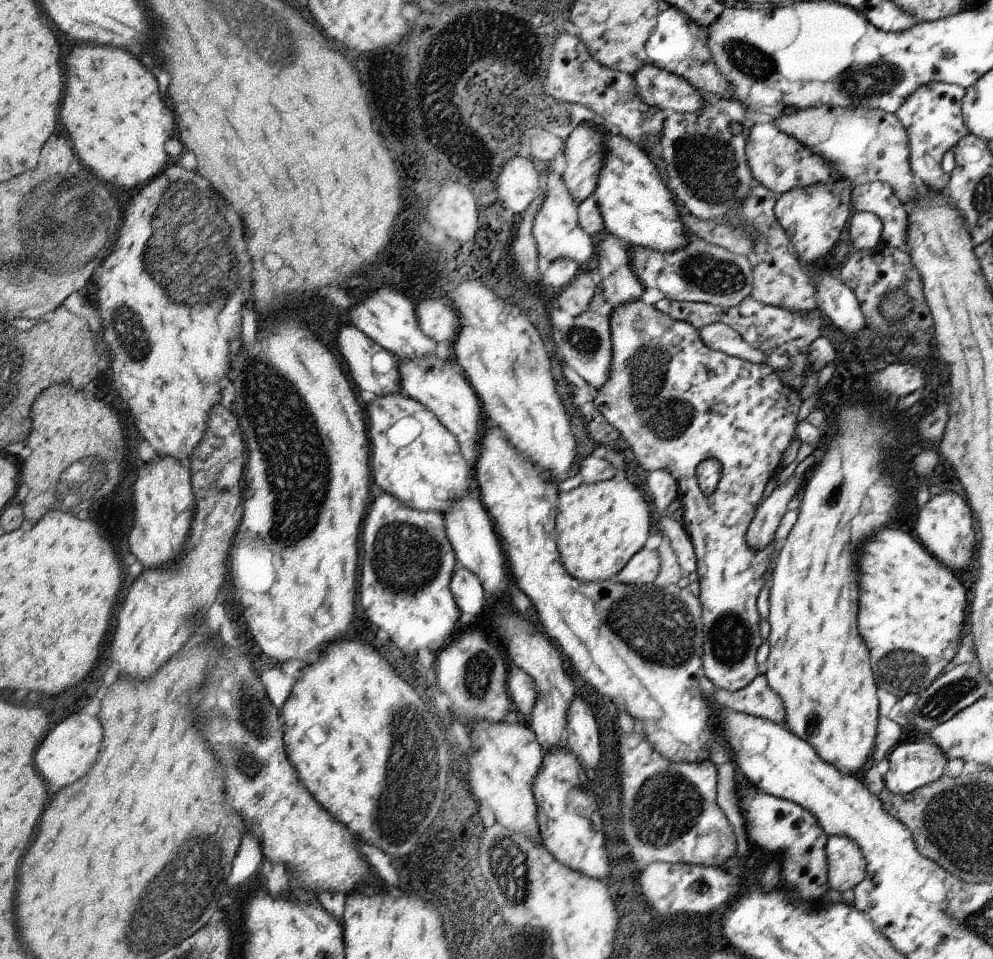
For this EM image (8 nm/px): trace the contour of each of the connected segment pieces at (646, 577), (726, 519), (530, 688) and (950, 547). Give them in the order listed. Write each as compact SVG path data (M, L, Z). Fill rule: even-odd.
M641 550L629 560L629 564L623 568L623 572L613 576L613 582L625 584L625 586L653 584L659 574L659 562L661 562L661 558L659 558L657 550L651 550L651 552Z
M641 298L635 300L635 302L625 302L625 304L615 306L607 318L609 318L609 328L611 328L613 360L611 360L611 368L609 368L609 380L599 390L593 392L593 400L595 400L593 404L597 404L597 412L601 412L601 416L605 416L605 420L609 420L609 424L613 428L617 428L617 432L621 432L619 440L623 440L625 448L633 450L633 456L635 456L637 464L641 466L641 470L645 470L645 472L669 472L677 480L679 502L681 502L681 510L683 510L681 524L683 524L683 530L689 534L689 540L693 544L693 552L695 552L695 560L697 560L697 570L695 570L697 576L699 576L699 580L697 580L697 584L699 584L697 598L701 600L701 622L703 622L703 632L705 632L703 634L703 654L701 654L701 660L705 664L705 668L703 668L705 678L717 690L725 690L725 692L737 692L741 688L749 688L751 680L763 672L759 668L759 664L755 662L755 652L757 652L757 646L761 642L759 632L757 632L759 616L757 616L757 610L755 610L755 598L757 598L759 588L763 588L765 572L767 572L769 564L773 562L771 554L775 552L775 542L767 544L763 550L751 550L751 546L747 546L747 542L745 542L745 534L747 534L747 528L749 528L749 524L751 524L751 520L755 516L755 506L761 500L763 488L765 488L769 476L775 474L775 468L779 468L781 454L791 442L791 436L795 432L795 422L797 422L795 418L797 418L797 412L799 412L799 404L803 404L803 400L799 400L799 394L795 392L795 388L791 388L785 382L781 382L777 372L773 368L769 368L767 364L751 364L751 362L745 362L741 358L733 358L733 356L727 356L723 352L711 350L709 346L703 344L697 328L693 328L689 322L673 320L671 316L663 314L661 310L657 310L653 304L643 304ZM709 458L719 462L721 478L719 478L715 490L709 496L705 496L697 486L695 468L697 468L699 462L709 460Z
M511 666L509 668L509 700L513 700L513 706L515 706L513 710L521 714L531 714L535 698L537 698L537 690L535 690L533 678L525 670Z
M941 492L939 496L931 496L917 512L915 512L915 536L921 546L935 556L947 570L957 574L965 570L975 554L975 518L971 516L967 500L963 500L955 492Z

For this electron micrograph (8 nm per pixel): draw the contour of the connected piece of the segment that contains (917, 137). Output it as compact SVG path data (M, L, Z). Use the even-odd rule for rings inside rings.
M933 82L913 92L913 96L909 96L909 100L905 100L905 104L901 104L901 108L895 112L909 138L909 164L915 182L921 186L919 188L921 192L943 192L945 172L941 168L941 160L945 152L949 152L961 138L969 134L961 114L963 96L965 96L965 88L961 86Z

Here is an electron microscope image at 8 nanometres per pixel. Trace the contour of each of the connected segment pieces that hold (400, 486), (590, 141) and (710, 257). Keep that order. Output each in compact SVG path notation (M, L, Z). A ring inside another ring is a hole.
M401 392L377 396L365 406L367 424L369 424L369 444L373 444L373 460L369 466L373 468L373 482L377 478L377 486L391 492L397 500L405 502L409 508L421 512L445 512L453 502L471 492L471 480L467 480L465 458L461 456L457 438L437 420L437 416L419 404L417 400L403 396Z
M581 122L563 142L561 152L565 158L565 170L561 174L561 180L577 204L595 192L597 176L603 168L605 156L603 134L603 130L595 130L593 122Z
M687 230L687 244L683 248L673 252L657 252L651 248L641 248L639 252L635 252L633 248L629 260L631 260L631 270L635 278L643 284L643 288L653 288L663 292L665 300L703 302L703 304L711 304L719 308L731 308L731 306L741 306L741 300L751 298L751 292L753 292L753 266L749 266L745 256L737 256L733 252L717 248L689 230Z

